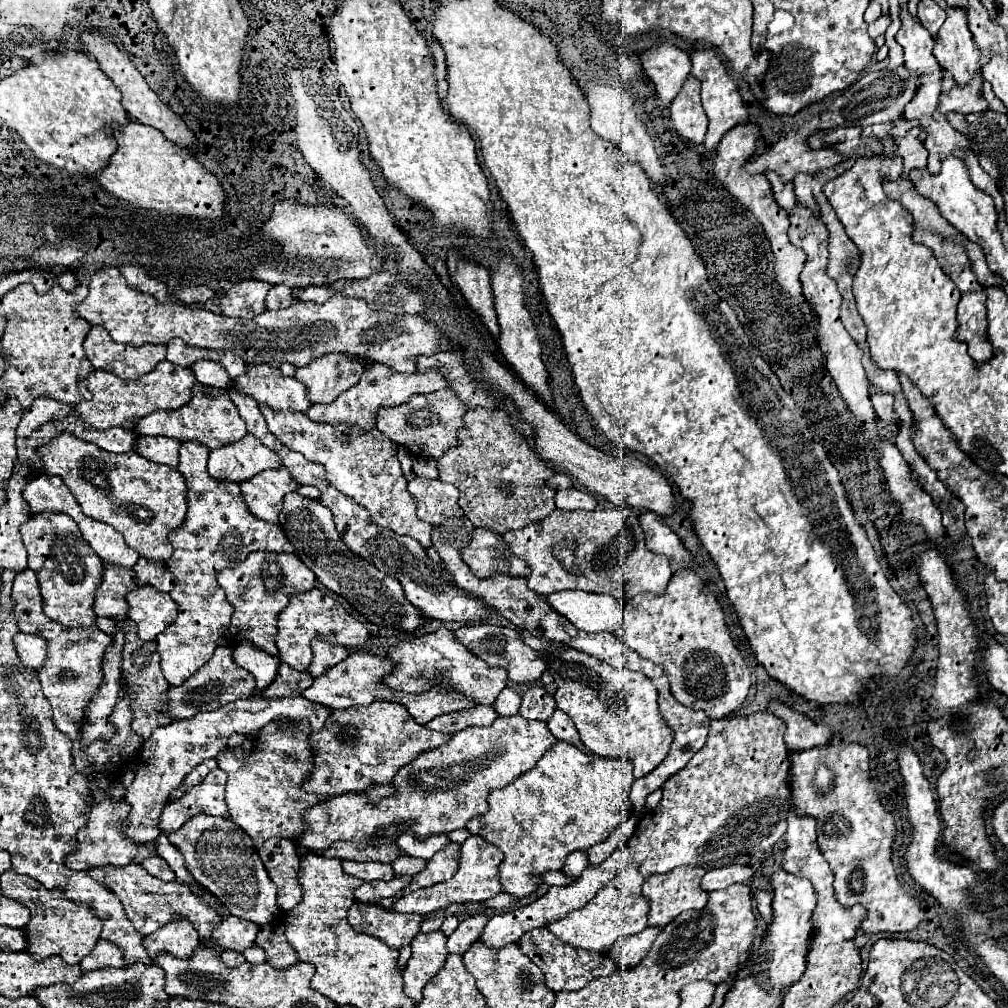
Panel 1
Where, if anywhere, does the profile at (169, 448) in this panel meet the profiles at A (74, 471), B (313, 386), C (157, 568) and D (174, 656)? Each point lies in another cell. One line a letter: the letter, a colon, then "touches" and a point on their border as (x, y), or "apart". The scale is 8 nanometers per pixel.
A: touches (154, 461)
B: apart
C: apart
D: touches (178, 454)

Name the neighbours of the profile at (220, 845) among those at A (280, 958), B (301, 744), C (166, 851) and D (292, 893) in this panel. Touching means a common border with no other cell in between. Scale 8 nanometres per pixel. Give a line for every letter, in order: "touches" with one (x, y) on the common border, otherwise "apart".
A: touches (269, 922)
B: touches (244, 831)
C: touches (183, 857)
D: touches (270, 879)

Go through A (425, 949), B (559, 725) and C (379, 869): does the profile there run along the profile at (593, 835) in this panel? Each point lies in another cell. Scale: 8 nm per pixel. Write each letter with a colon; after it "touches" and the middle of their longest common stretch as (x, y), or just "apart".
A: apart
B: touches (572, 744)
C: apart

